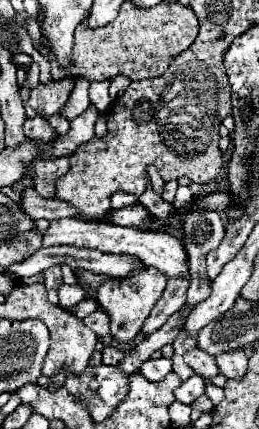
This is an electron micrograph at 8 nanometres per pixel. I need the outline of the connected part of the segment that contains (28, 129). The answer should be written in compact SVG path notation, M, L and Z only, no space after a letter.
M36 116L36 118L30 118L24 122L24 134L28 138L34 138L34 140L44 140L44 142L50 142L56 138L56 132L50 128L50 124L46 122L44 116Z

